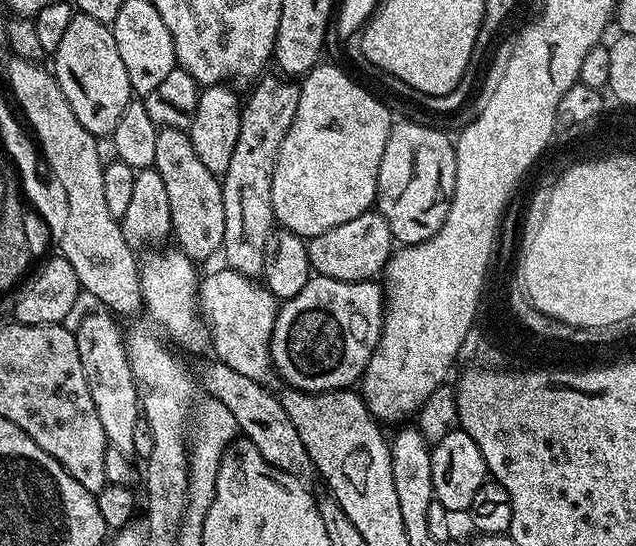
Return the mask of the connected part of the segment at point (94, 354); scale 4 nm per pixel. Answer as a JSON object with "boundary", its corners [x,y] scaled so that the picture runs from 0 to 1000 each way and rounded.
{"boundary":[[[170,571],[138,575],[124,601],[116,608],[123,630],[123,659],[129,659],[129,681],[135,681],[135,711],[142,711],[142,733],[148,733],[148,749],[154,753],[154,771],[160,777],[160,791],[167,791],[171,817],[186,821],[193,832],[211,833],[211,782],[223,769],[220,720],[214,716],[214,698],[204,674],[198,612],[182,590],[184,584]]]}

